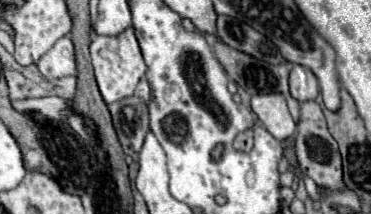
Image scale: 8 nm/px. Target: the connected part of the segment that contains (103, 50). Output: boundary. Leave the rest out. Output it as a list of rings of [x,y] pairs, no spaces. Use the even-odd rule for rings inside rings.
[[[126,28],[126,32],[120,32],[118,36],[94,36],[90,44],[90,56],[92,56],[94,76],[106,104],[132,96],[138,80],[146,74],[146,64],[138,40],[134,36],[134,28]]]

